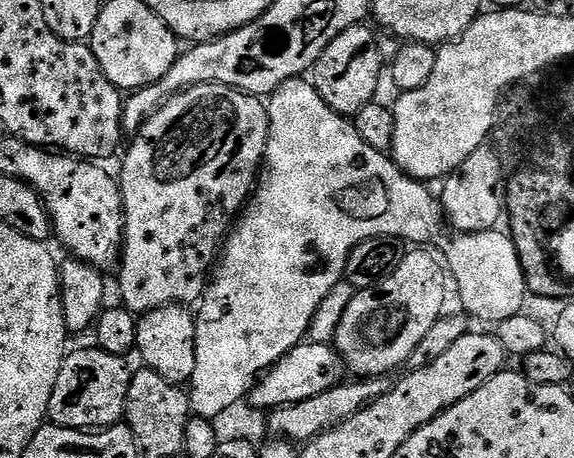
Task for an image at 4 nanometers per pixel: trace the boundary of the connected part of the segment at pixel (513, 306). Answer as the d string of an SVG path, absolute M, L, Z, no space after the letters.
M500 229L477 230L474 234L466 234L464 232L454 233L453 239L445 246L445 254L443 253L443 262L447 267L448 273L457 281L457 294L461 297L461 306L466 310L464 313L470 319L478 318L481 322L490 322L496 324L507 320L511 316L522 313L526 309L525 298L527 299L527 287L525 285L525 273L519 264L519 256L517 249L513 243L513 239L508 233L502 232Z

